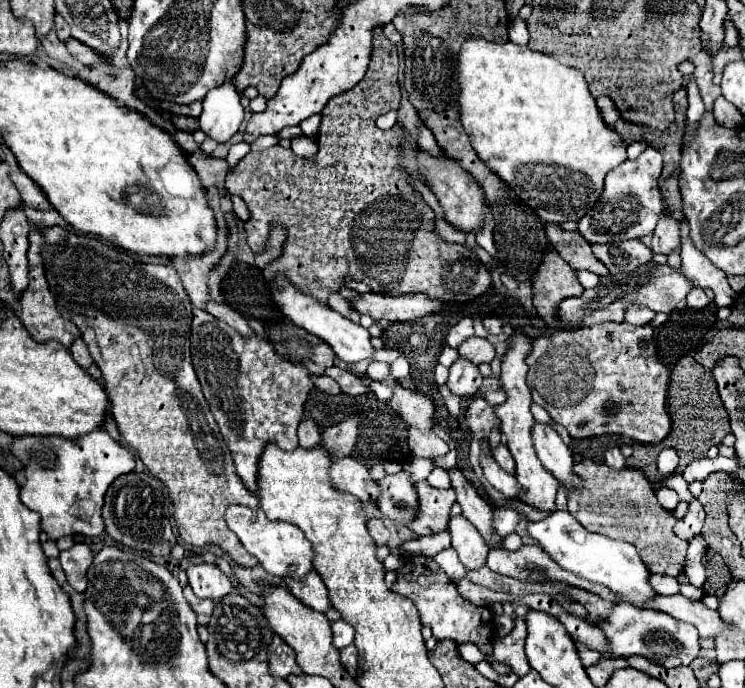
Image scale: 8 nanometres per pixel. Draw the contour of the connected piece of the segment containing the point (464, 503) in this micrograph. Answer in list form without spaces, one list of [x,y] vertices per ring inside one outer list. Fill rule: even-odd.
[[[454,469],[450,471],[452,487],[458,493],[458,503],[462,507],[462,515],[478,529],[490,549],[502,549],[502,537],[492,527],[492,509],[490,505],[476,493],[476,489],[464,479],[464,475]]]

